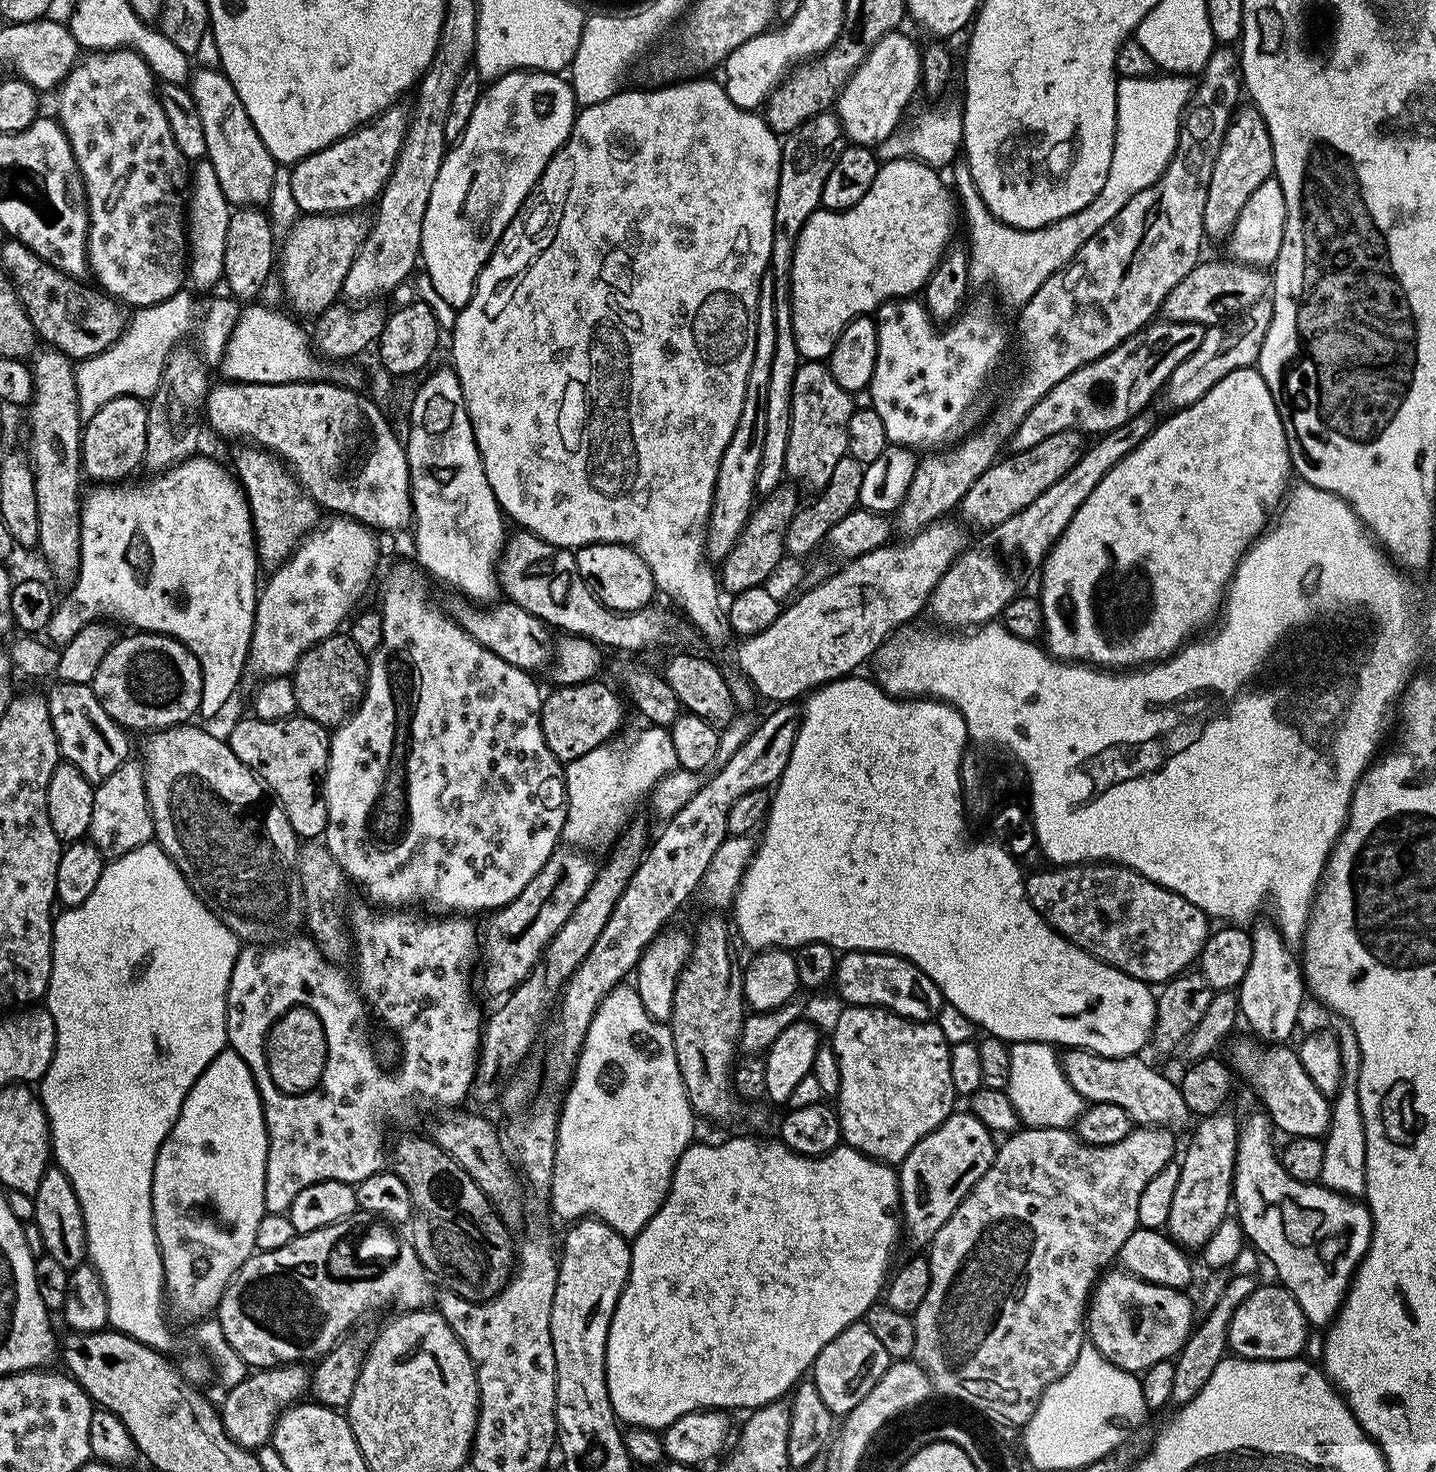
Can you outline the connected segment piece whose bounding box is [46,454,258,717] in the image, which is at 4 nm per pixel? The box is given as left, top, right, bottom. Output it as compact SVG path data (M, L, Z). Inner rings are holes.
M192 455L187 460L181 461L176 467L167 468L159 474L153 475L153 480L148 480L145 484L108 482L103 486L96 486L96 489L89 496L87 493L83 497L80 505L80 574L76 578L76 583L67 589L68 597L57 603L56 612L50 618L46 629L47 639L53 645L63 646L68 644L88 623L111 618L113 621L125 620L126 623L133 624L131 626L133 629L141 632L161 632L164 636L172 636L175 640L182 641L198 658L200 669L204 675L199 710L201 717L218 715L227 706L228 699L235 694L240 679L246 676L248 647L252 641L252 627L256 617L258 599L256 538L252 531L252 511L248 509L248 497L245 496L239 479L229 469L228 473L218 461L202 455Z

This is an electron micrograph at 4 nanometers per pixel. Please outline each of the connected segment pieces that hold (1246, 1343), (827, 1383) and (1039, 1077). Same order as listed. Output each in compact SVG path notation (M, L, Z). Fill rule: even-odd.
M1273 1282L1258 1286L1234 1310L1228 1326L1228 1348L1245 1360L1290 1360L1301 1355L1310 1325L1287 1288Z
M857 1322L846 1326L842 1334L838 1334L818 1354L810 1369L811 1383L815 1384L818 1394L822 1394L822 1402L832 1411L833 1417L843 1418L848 1415L874 1386L878 1386L878 1378L886 1374L886 1370L894 1363L886 1352L877 1335L865 1322Z
M1015 1041L1010 1050L1010 1082L1006 1091L1021 1123L1031 1128L1071 1127L1084 1111L1086 1102L1070 1086L1055 1047L1036 1041Z

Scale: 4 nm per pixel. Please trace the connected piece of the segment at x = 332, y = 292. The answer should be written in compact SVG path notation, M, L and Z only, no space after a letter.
M333 212L331 214L304 214L288 229L278 252L278 274L284 282L284 292L290 303L300 312L319 314L338 300L344 290L344 279L350 274L360 243L368 237L369 225L364 224L360 214L352 212Z

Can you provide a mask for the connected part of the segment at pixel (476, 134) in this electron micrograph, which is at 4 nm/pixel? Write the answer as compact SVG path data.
M535 70L507 72L505 76L500 76L491 81L481 91L480 99L477 100L474 110L470 114L470 122L466 126L466 130L461 134L459 140L455 141L444 153L444 161L438 170L438 178L434 178L434 186L430 190L430 202L426 206L426 218L422 218L422 242L420 243L422 268L428 271L428 278L432 282L433 288L452 307L452 310L462 309L470 302L470 298L476 289L476 280L480 276L480 271L487 266L496 244L506 230L506 226L516 217L518 210L524 205L524 199L532 193L532 187L539 182L540 176L550 162L552 155L568 140L576 121L577 111L578 103L572 91L571 83L563 75L554 72L537 72Z

